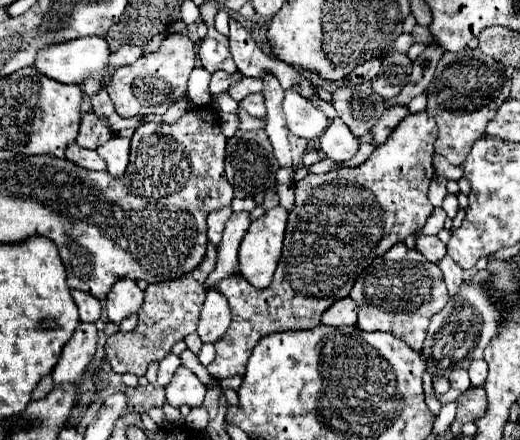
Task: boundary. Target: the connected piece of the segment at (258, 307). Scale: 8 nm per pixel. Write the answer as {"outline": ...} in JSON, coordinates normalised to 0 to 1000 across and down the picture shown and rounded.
{"outline":[[[804,257],[804,261],[785,261],[750,307],[750,316],[735,330],[735,334],[723,334],[719,348],[712,352],[712,361],[688,380],[650,380],[642,389],[631,389],[631,393],[619,393],[619,398],[608,398],[608,393],[592,393],[581,411],[573,411],[565,420],[565,439],[569,439],[569,457],[565,457],[565,475],[554,484],[554,516],[550,516],[550,539],[546,539],[546,570],[542,570],[542,584],[538,584],[538,598],[535,598],[535,611],[527,620],[527,634],[519,643],[519,652],[496,661],[492,652],[481,652],[481,643],[473,643],[473,634],[465,634],[465,625],[450,625],[442,634],[431,634],[419,643],[419,657],[435,670],[438,689],[442,689],[442,707],[446,707],[446,734],[435,752],[435,761],[427,770],[419,770],[419,780],[412,780],[415,789],[415,811],[412,820],[400,830],[400,848],[415,861],[435,861],[435,857],[454,857],[454,852],[469,852],[473,843],[473,825],[477,825],[477,811],[485,807],[485,793],[492,789],[492,780],[519,761],[519,757],[531,757],[531,752],[562,752],[562,748],[600,748],[608,739],[615,739],[615,725],[623,716],[623,707],[646,689],[650,680],[662,680],[673,670],[673,652],[681,652],[681,634],[688,634],[688,625],[731,580],[738,580],[750,561],[758,561],[758,552],[765,548],[777,548],[785,534],[804,534],[823,493],[831,489],[835,470],[827,466],[819,439],[823,439],[823,420],[835,402],[835,380],[831,380],[831,352],[835,352],[835,316],[842,307],[842,289],[835,280],[835,270],[823,261],[823,257]]]}

